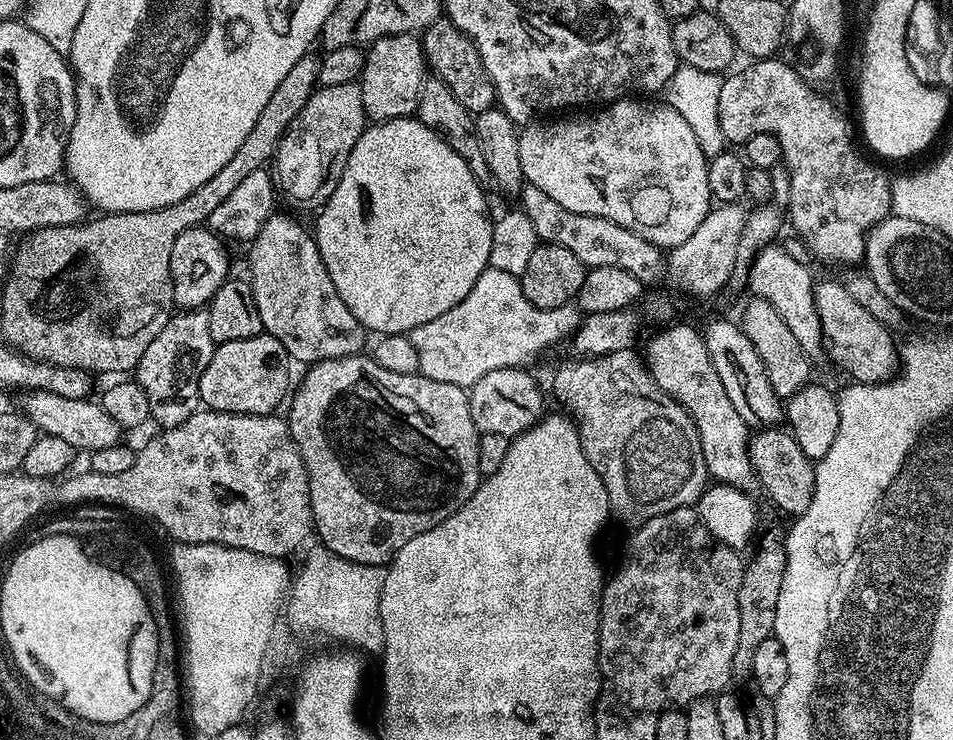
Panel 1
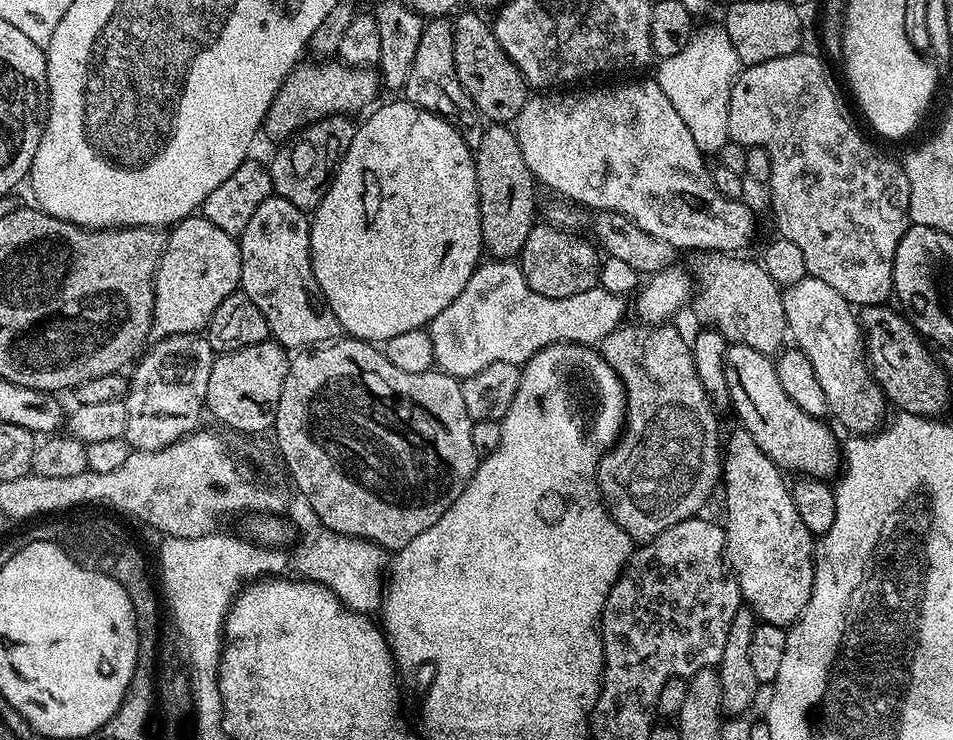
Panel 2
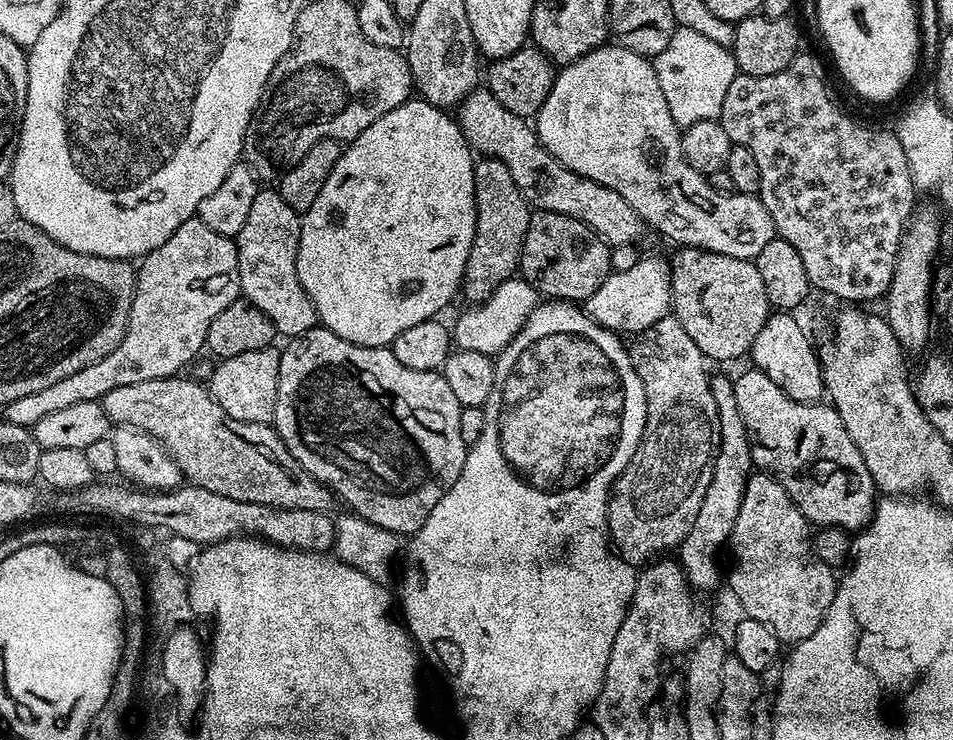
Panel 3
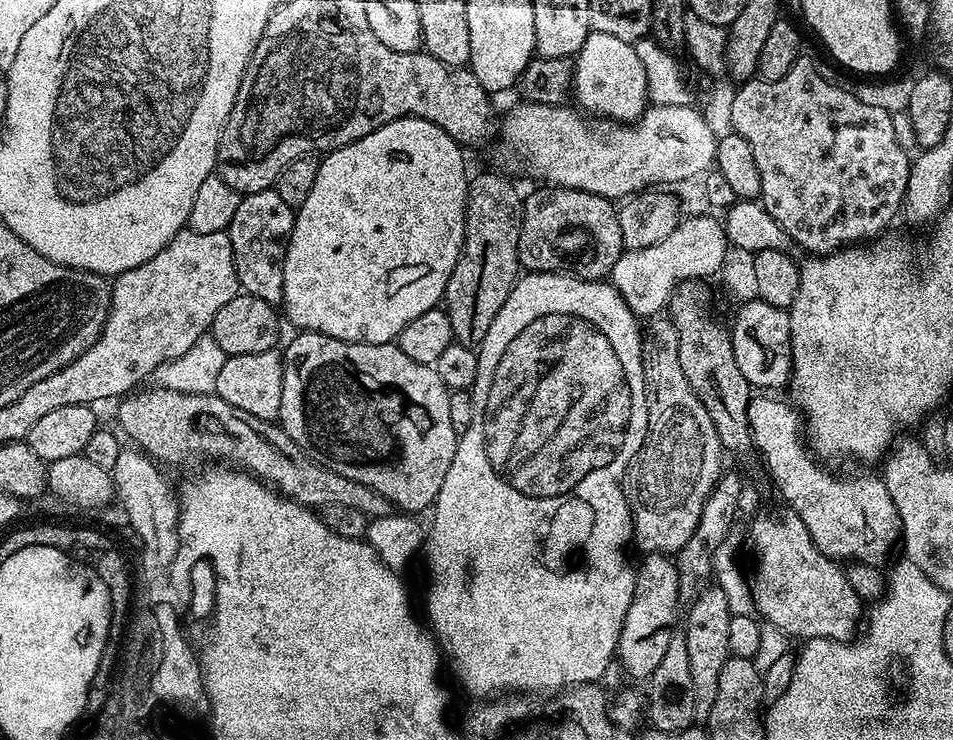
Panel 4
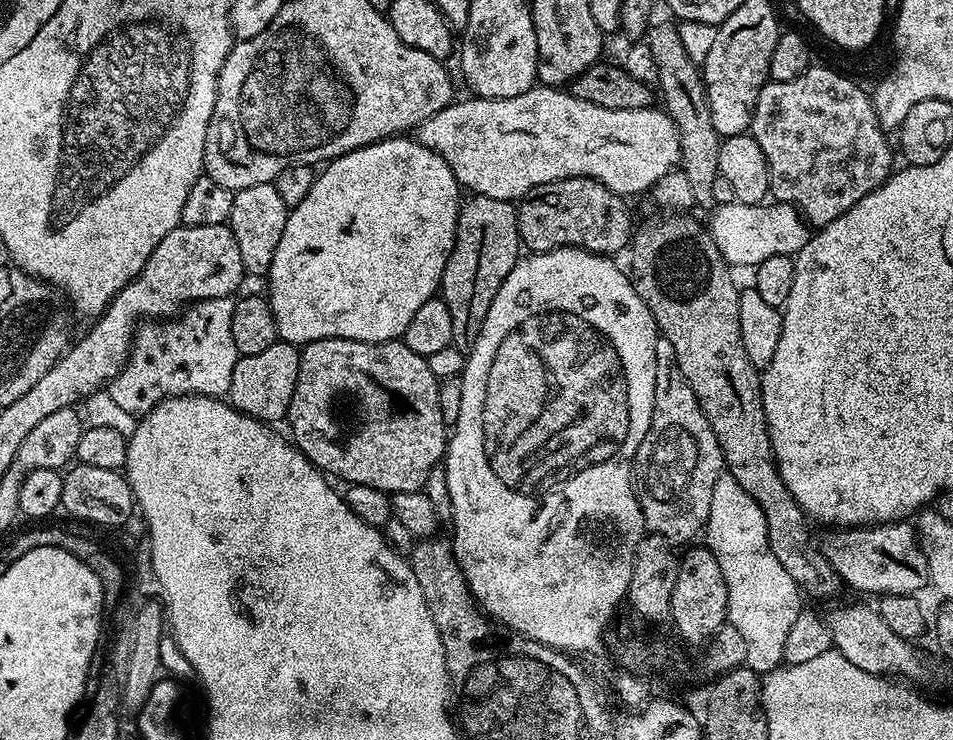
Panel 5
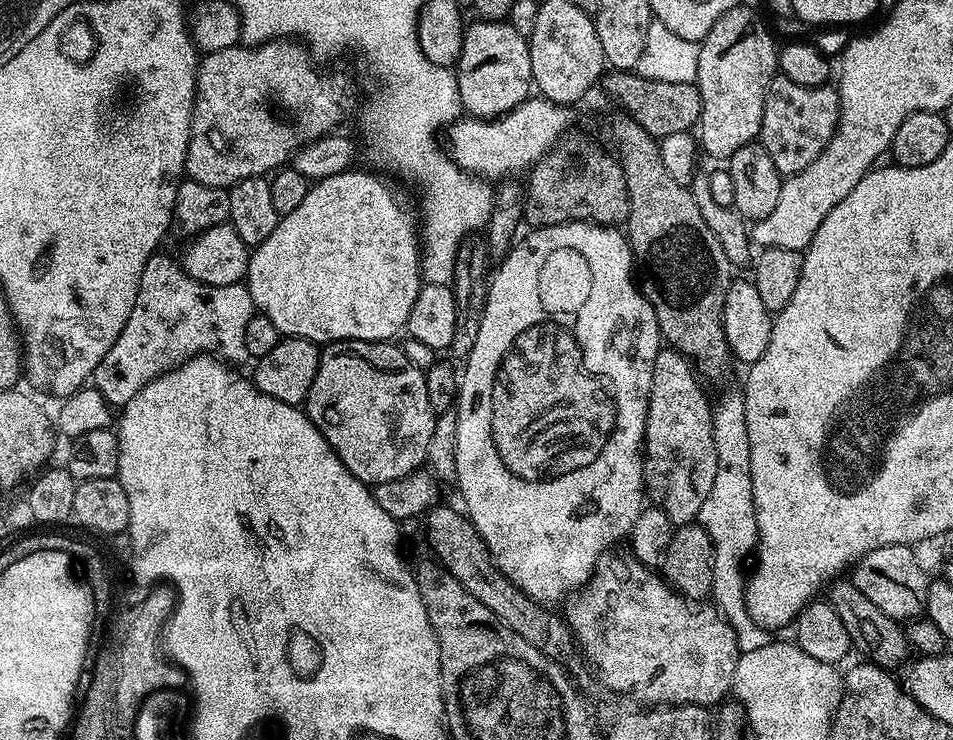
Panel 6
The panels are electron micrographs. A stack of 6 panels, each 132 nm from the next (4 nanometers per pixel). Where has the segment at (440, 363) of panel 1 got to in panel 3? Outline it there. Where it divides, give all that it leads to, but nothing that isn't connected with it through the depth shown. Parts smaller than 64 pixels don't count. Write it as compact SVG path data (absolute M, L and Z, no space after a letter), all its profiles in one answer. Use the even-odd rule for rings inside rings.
M645 255L638 266L630 266L630 270L612 272L590 294L586 301L586 311L594 322L609 328L617 334L635 334L654 326L662 317L669 315L672 306L672 270L667 259L660 256ZM523 278L502 282L483 304L465 307L465 312L451 325L450 331L456 348L478 350L478 354L495 357L518 334L526 318L536 309L538 293Z

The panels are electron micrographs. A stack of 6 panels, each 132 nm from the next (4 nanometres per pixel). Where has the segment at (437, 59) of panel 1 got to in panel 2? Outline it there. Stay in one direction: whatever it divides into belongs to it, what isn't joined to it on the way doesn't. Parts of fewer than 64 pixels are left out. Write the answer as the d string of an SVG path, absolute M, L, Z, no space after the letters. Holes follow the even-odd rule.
M460 10L452 20L452 37L454 38L454 70L458 70L458 82L470 94L474 106L480 111L485 121L494 124L508 124L515 121L516 115L530 95L529 85L524 83L524 76L510 62L506 50L492 33L491 23L483 20L476 10Z

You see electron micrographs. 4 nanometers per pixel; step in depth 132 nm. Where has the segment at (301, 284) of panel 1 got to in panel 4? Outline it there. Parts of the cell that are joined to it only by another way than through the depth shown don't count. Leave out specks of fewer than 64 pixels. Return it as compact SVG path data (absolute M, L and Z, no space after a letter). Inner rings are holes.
M271 187L241 195L238 211L227 230L234 254L234 270L241 289L247 295L262 298L262 302L273 306L284 303L282 274L293 219L293 208L286 206L286 202L278 198L275 187Z

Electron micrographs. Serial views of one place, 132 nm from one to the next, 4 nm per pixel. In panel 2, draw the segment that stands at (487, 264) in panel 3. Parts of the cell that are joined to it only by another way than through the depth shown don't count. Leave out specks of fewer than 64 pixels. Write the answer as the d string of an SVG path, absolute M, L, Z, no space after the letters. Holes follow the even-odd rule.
M489 123L474 146L476 181L480 199L483 251L497 260L519 257L533 224L537 223L536 188L532 172L522 158L515 131L508 124Z

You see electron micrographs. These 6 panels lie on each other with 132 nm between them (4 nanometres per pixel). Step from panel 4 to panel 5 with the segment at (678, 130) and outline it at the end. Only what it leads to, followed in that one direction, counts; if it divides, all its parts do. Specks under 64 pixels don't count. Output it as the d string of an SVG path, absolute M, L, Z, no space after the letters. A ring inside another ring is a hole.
M533 86L530 90L526 90L526 94L518 94L518 98L468 99L472 100L457 99L455 102L447 104L442 110L438 110L438 114L434 114L434 118L426 118L426 122L422 122L415 128L414 136L422 146L437 152L446 162L446 166L450 166L450 170L454 170L454 178L460 183L461 189L468 191L469 188L469 193L478 196L516 202L543 184L549 184L555 180L574 178L575 176L585 176L602 182L602 186L614 190L619 196L633 198L632 196L638 195L639 192L647 193L656 185L658 178L662 178L662 174L673 171L680 163L678 130L671 118L668 117L667 111L656 106L639 108L638 110L630 110L629 108L626 110L606 110L606 106L598 106L594 102L582 102L582 98L574 98L571 91L547 86Z

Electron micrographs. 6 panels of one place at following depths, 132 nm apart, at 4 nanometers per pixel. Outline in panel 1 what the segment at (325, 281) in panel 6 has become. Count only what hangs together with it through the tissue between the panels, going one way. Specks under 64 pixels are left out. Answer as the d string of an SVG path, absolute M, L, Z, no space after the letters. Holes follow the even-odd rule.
M415 115L394 118L393 120L381 120L372 122L365 127L364 133L354 142L354 150L350 150L350 158L346 158L346 166L342 170L342 178L338 178L338 186L334 186L334 194L319 209L314 227L316 245L320 251L322 262L330 274L330 282L334 282L334 290L338 290L338 298L350 306L350 314L362 322L362 326L369 333L398 334L403 332L410 334L418 326L430 322L433 318L438 318L438 314L446 314L470 290L474 290L474 282L482 275L485 268L489 267L488 259L490 258L490 242L493 221L488 220L488 204L484 201L485 189L476 181L470 166L462 162L459 154L454 154L454 150L447 144L437 132L430 130Z

